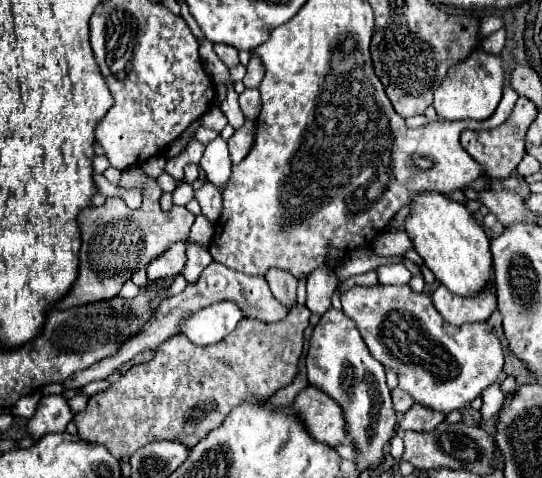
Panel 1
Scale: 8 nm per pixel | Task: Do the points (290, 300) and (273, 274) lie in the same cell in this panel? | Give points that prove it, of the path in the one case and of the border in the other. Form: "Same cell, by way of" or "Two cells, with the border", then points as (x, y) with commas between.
Same cell, by way of (287, 300)

